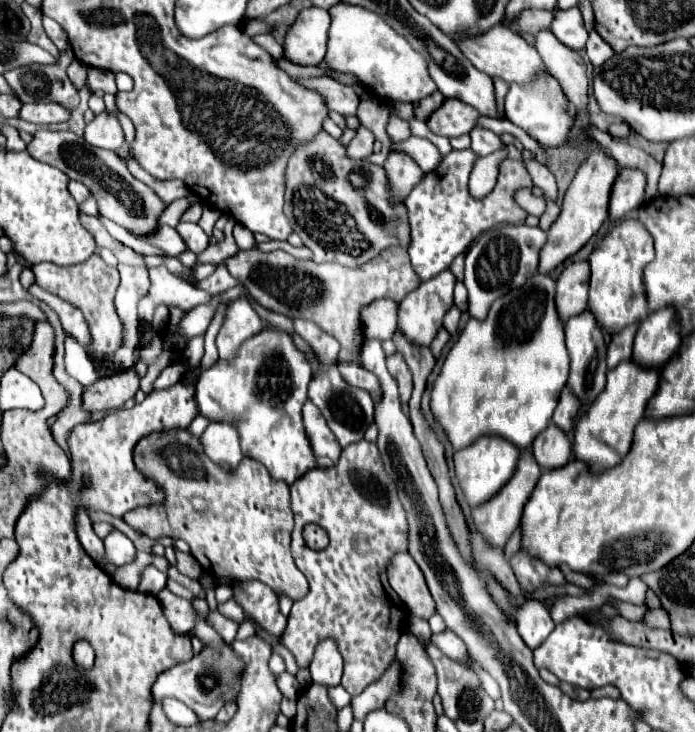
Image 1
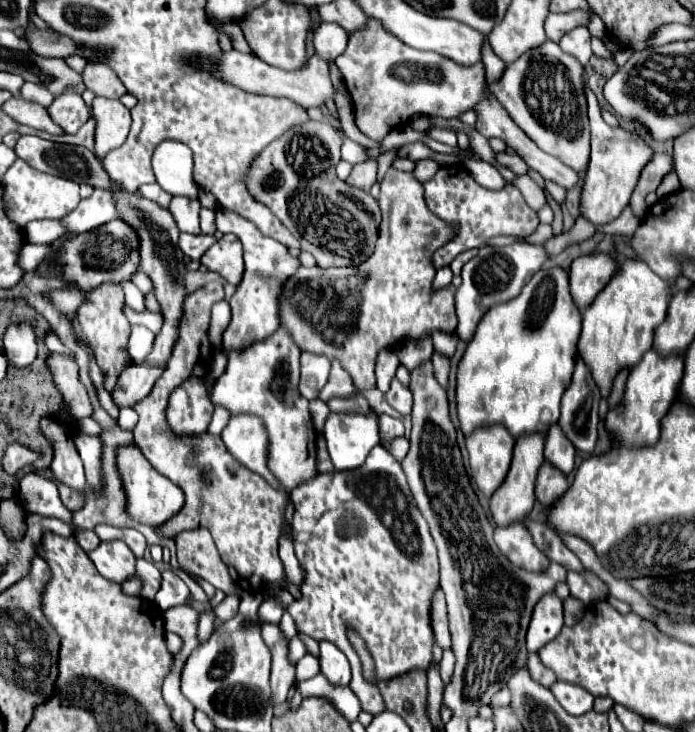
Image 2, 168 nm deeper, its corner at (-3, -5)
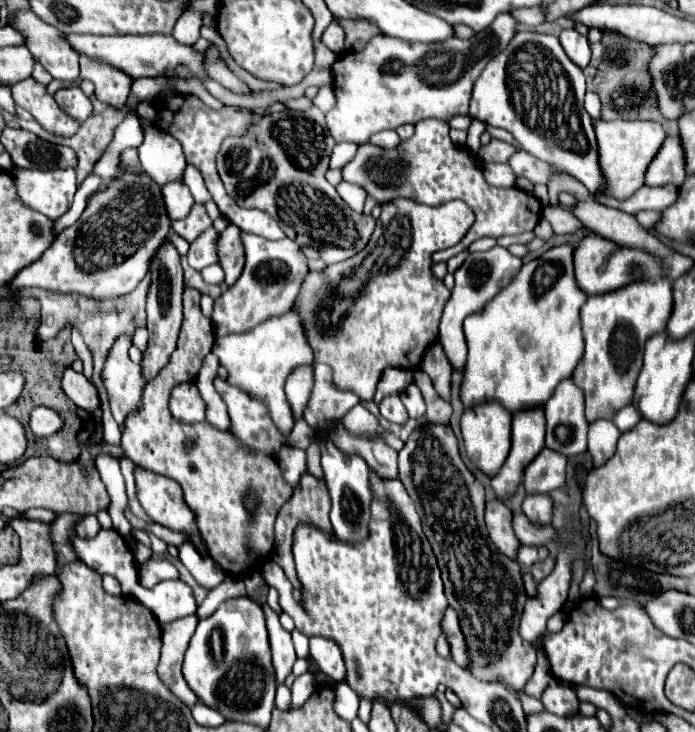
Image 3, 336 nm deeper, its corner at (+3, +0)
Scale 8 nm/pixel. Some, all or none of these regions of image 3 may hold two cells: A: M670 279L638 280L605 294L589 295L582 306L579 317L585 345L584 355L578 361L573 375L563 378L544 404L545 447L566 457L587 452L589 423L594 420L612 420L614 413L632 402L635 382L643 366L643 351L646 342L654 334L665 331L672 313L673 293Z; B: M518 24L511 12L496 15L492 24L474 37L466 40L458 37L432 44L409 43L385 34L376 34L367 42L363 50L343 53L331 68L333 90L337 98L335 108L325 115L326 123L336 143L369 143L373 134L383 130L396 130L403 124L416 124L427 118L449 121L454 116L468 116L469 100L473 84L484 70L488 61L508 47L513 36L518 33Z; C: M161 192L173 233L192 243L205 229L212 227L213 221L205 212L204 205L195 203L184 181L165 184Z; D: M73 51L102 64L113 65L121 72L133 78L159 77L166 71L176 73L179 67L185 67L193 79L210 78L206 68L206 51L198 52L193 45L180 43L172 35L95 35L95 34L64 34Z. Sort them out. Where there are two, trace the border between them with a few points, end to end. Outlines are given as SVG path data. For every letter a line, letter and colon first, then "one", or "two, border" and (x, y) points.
A: two, border (573, 375), (573, 380), (582, 389), (584, 395), (584, 415), (589, 422)
B: one
C: two, border (195, 203), (185, 216), (171, 222)
D: one

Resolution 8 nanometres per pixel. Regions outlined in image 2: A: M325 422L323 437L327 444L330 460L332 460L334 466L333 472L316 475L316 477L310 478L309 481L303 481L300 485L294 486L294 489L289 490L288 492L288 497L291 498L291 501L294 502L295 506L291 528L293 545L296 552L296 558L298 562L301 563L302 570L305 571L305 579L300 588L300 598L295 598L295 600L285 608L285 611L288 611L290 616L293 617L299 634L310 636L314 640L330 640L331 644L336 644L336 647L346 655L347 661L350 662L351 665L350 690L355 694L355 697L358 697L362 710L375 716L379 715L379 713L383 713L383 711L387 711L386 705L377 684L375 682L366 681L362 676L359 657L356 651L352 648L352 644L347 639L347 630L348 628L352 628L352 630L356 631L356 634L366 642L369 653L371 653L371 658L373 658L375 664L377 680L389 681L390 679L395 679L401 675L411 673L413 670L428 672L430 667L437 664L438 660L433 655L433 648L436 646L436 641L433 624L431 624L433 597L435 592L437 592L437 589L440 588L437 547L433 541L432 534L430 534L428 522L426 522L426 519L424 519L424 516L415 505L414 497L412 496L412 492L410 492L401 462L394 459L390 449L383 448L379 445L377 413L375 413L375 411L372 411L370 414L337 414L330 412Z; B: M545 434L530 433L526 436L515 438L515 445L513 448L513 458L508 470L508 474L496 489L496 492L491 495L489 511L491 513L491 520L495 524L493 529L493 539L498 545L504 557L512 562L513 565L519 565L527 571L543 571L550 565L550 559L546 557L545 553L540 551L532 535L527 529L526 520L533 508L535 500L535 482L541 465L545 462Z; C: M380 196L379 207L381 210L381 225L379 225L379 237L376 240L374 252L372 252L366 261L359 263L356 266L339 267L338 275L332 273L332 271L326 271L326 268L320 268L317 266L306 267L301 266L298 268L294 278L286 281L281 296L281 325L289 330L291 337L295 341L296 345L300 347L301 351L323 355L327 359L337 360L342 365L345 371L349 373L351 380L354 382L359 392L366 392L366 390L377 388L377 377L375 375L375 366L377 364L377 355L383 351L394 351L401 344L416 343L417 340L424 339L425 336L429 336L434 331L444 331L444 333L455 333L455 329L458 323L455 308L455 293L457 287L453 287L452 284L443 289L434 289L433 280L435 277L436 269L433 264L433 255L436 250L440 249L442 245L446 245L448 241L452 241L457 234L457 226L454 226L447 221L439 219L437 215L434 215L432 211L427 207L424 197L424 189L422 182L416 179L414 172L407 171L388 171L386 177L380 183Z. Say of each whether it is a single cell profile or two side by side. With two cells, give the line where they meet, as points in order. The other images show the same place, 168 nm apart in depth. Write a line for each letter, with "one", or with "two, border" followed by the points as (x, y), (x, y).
A: two, border (378, 445), (369, 452), (360, 467), (350, 471), (334, 470)
B: two, border (525, 521), (517, 519), (505, 525), (495, 526)
C: one

